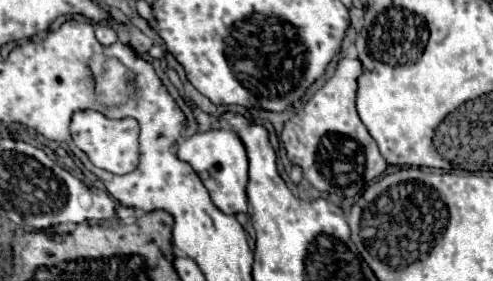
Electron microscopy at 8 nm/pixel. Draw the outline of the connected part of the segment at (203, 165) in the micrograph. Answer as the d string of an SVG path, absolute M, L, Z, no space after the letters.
M213 129L205 133L195 133L193 137L181 139L177 143L179 159L185 159L193 171L199 175L207 187L213 203L229 215L247 213L247 183L249 183L249 159L245 145L235 129Z

